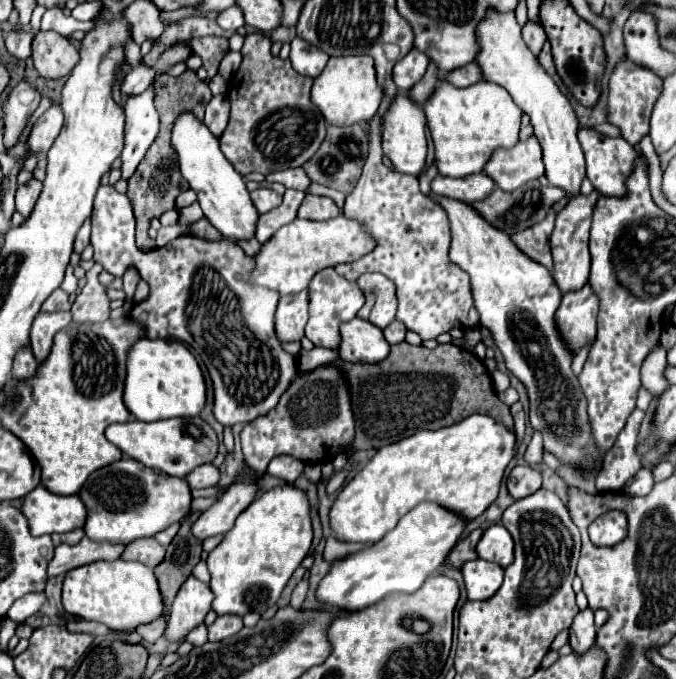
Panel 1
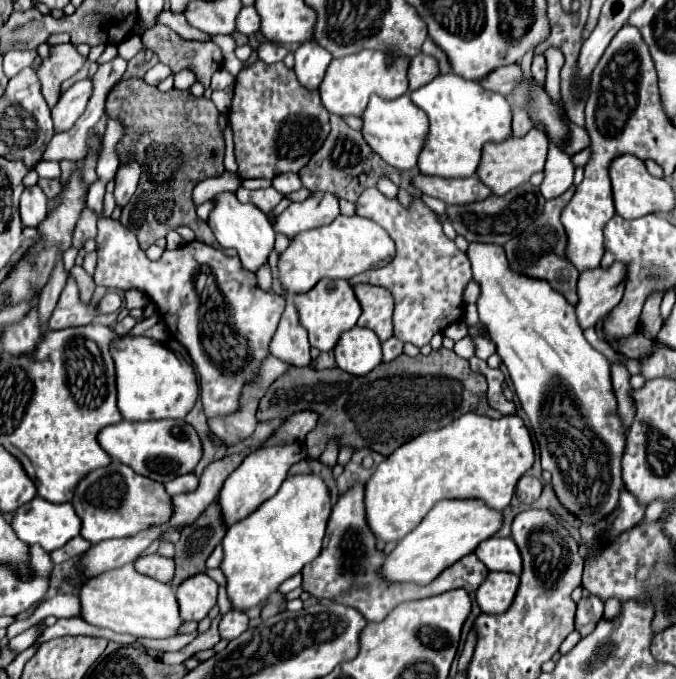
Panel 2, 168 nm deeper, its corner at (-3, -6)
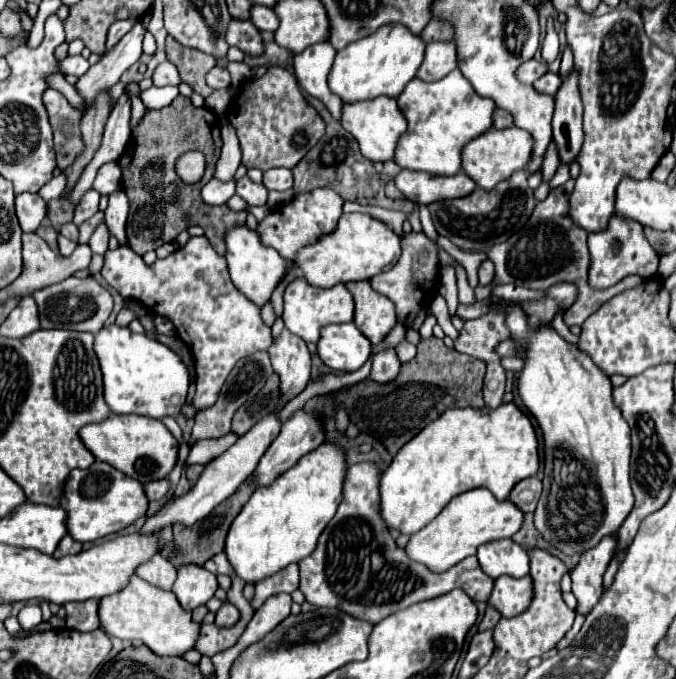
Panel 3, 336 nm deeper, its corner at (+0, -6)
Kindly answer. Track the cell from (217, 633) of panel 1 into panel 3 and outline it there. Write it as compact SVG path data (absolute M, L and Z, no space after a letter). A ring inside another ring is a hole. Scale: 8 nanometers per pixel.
M223 602L223 606L217 610L215 624L221 628L229 628L239 620L239 610L231 602Z

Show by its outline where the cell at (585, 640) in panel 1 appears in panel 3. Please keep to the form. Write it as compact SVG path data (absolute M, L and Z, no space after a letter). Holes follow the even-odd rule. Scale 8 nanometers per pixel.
M607 536L599 542L599 546L587 550L575 570L573 578L573 594L577 596L577 610L581 614L589 614L589 610L599 602L603 592L603 574L613 558L613 550L617 544L617 536Z

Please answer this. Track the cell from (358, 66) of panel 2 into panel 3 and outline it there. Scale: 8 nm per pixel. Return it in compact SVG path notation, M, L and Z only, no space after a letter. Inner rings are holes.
M399 22L381 26L381 30L375 30L369 38L361 38L337 52L329 74L329 88L341 96L343 102L359 102L377 96L397 98L407 82L417 74L425 56L425 46L427 44L421 36L413 36L413 32Z

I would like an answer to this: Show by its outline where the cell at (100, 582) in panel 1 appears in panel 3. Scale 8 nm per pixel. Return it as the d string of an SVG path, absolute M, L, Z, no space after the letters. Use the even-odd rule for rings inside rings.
M133 574L129 586L117 594L101 598L99 602L99 618L101 628L115 638L121 640L141 640L147 648L151 648L157 656L183 656L185 652L195 648L195 642L201 632L201 624L191 620L191 612L185 610L173 592L159 590L149 582L141 580Z

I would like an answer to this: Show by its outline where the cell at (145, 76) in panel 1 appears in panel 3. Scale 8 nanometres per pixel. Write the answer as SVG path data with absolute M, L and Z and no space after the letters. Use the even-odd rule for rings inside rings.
M163 62L163 64L157 66L155 72L153 72L153 84L155 84L155 86L165 86L165 84L179 86L179 84L181 84L181 78L179 78L177 68L175 68L171 62Z

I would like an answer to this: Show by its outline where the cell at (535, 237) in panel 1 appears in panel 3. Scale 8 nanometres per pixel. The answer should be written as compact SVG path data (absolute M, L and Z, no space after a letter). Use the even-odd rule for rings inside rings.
M567 180L563 186L553 190L543 202L537 202L529 222L523 230L513 234L513 238L505 240L503 244L497 244L489 250L489 260L495 264L495 280L489 286L477 286L475 298L485 300L491 296L493 286L497 284L517 284L531 290L547 290L549 286L557 282L571 282L579 288L577 302L565 312L565 324L583 324L601 304L605 304L615 294L635 288L643 282L641 276L633 274L629 278L623 278L617 286L611 286L609 290L593 290L587 282L589 274L589 254L587 254L587 232L581 230L571 218L569 218L569 196L573 192L575 180Z

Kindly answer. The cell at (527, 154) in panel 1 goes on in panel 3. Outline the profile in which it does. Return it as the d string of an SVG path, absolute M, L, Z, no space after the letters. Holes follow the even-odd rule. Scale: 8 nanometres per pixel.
M515 126L505 130L491 128L485 134L471 140L469 144L465 144L465 150L461 150L461 160L463 160L461 170L469 174L469 178L473 178L473 182L479 188L491 190L497 182L509 178L515 170L521 170L527 166L531 158L531 148L533 148L533 138L525 130L519 130Z

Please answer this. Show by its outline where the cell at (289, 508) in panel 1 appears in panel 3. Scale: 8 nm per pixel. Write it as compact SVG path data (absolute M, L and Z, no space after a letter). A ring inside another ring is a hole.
M325 442L305 454L273 484L259 486L233 520L227 534L225 554L237 576L245 582L257 584L259 580L283 570L287 564L309 556L319 534L335 516L337 506L343 500L345 474L345 450L333 442Z

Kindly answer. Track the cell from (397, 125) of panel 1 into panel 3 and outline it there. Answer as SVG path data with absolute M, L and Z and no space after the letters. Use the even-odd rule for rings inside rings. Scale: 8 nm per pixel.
M379 96L367 102L353 102L353 104L343 104L343 114L341 114L341 126L353 134L353 138L359 142L361 154L373 162L387 162L393 160L393 152L397 146L399 136L407 130L405 116L401 114L395 98L389 96Z

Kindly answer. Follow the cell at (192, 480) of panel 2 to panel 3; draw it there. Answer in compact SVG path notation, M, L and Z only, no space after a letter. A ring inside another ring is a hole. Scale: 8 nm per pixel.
M157 480L157 482L147 482L147 484L143 484L145 486L145 496L149 498L149 502L151 500L159 500L159 498L163 498L165 494L167 494L167 490L169 490L169 480Z

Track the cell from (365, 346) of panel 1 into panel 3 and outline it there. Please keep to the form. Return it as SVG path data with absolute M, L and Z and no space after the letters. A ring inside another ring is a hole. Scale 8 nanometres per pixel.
M353 322L329 324L321 328L317 354L331 370L355 372L367 362L371 354L371 342L357 330Z

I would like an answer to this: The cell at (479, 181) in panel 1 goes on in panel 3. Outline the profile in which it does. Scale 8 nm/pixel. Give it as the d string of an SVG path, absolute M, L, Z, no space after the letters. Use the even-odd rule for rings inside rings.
M401 170L395 176L395 186L411 200L419 204L431 204L447 198L463 198L475 190L475 182L465 174L453 176L429 176L427 172Z

